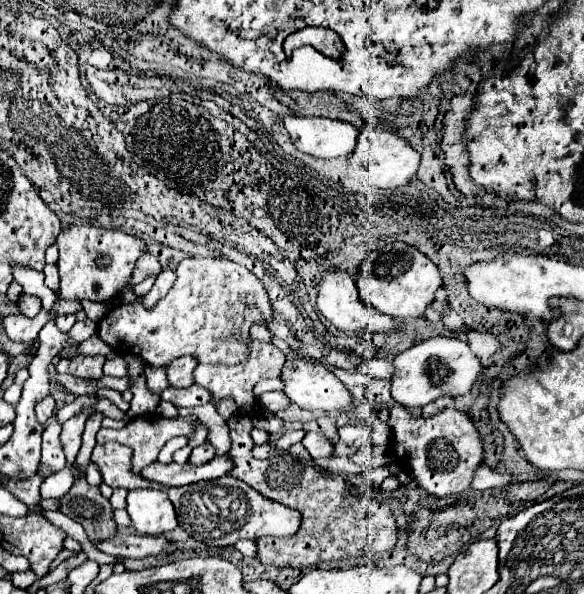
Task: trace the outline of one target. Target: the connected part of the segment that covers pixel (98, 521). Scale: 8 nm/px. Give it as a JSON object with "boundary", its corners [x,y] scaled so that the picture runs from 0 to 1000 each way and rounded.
{"boundary":[[[122,781],[125,818],[122,825],[101,838],[101,859],[132,875],[156,909],[183,909],[200,899],[200,882],[193,879],[193,855],[183,838],[173,835],[166,818],[152,818],[146,808],[146,795]]]}

